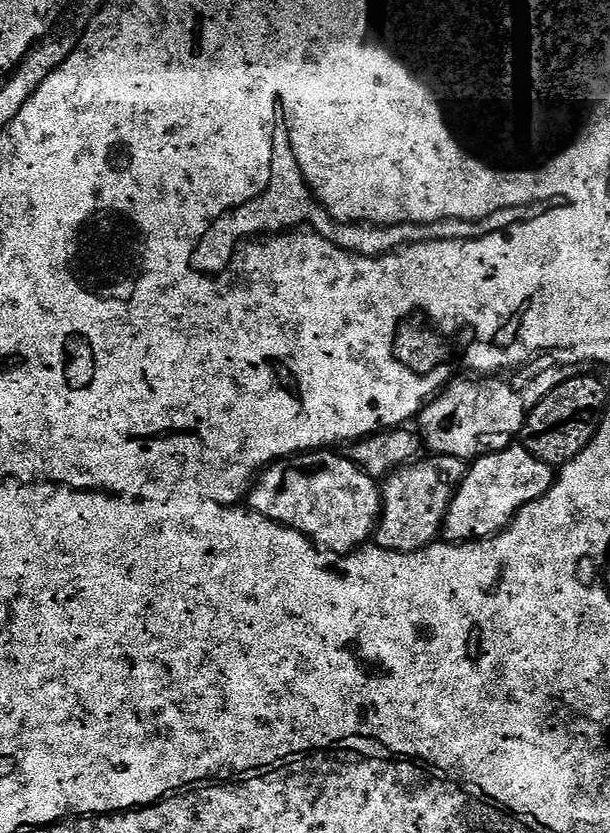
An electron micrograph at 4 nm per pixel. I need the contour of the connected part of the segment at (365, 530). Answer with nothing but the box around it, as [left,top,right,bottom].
[246,450,382,554]

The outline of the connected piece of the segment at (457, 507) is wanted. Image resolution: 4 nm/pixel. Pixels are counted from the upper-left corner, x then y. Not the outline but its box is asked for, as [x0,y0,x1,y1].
[443,442,558,542]

